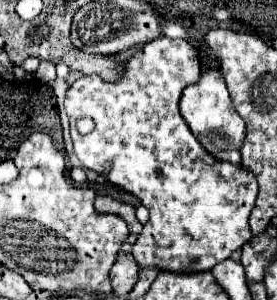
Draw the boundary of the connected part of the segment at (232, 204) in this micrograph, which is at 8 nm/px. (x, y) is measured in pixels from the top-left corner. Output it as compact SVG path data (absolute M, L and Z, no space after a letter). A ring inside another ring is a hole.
M161 35L159 39L145 43L133 57L127 59L125 77L121 81L117 81L117 83L105 83L99 77L89 75L89 77L77 79L69 87L69 91L65 95L65 109L67 109L69 121L71 121L71 137L73 137L73 145L75 145L75 155L81 161L81 165L85 169L95 171L95 173L105 173L111 183L115 183L117 187L133 193L149 209L149 221L143 225L143 231L139 233L137 241L133 243L133 251L131 251L133 253L133 259L137 261L137 265L141 269L157 269L157 271L169 271L169 273L201 273L201 271L211 271L217 263L229 259L235 249L243 247L251 239L249 213L251 213L251 209L255 205L255 199L257 199L257 181L255 181L255 175L253 173L247 173L247 169L243 169L243 167L235 167L231 163L215 161L199 145L199 141L193 137L193 133L189 131L187 123L181 119L181 113L179 113L179 99L181 99L183 89L187 85L193 85L195 81L199 81L199 77L201 77L201 63L199 63L197 49L189 41L185 41L185 39L169 39L169 37ZM81 117L91 117L95 121L95 129L91 133L87 133L87 135L81 135L77 131L77 119L81 119Z

